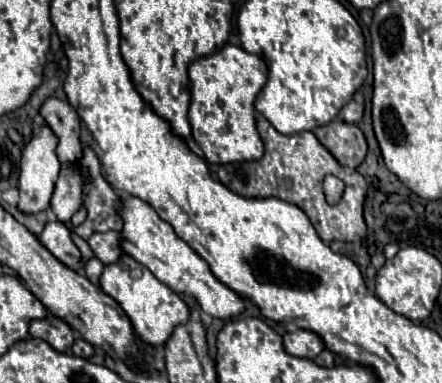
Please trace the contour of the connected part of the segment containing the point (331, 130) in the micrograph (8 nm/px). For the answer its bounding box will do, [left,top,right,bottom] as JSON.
[315,119,367,169]

